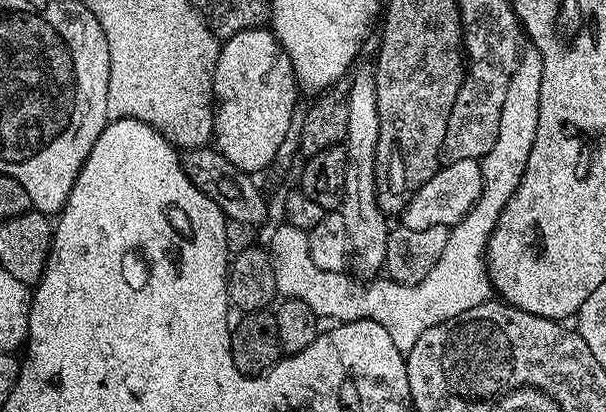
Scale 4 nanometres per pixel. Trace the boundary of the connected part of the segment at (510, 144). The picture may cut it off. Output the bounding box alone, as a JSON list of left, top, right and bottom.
[267,45,543,353]

